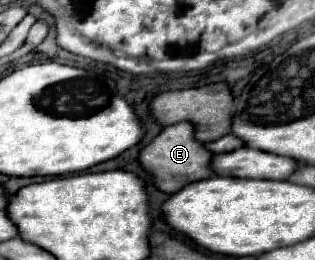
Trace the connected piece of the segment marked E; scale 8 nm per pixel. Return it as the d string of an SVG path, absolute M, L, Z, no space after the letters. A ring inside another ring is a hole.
M189 121L165 127L139 155L141 165L153 173L155 185L165 193L177 193L193 181L213 177L215 171L211 169L211 159L213 159L213 153L195 139L195 127Z

